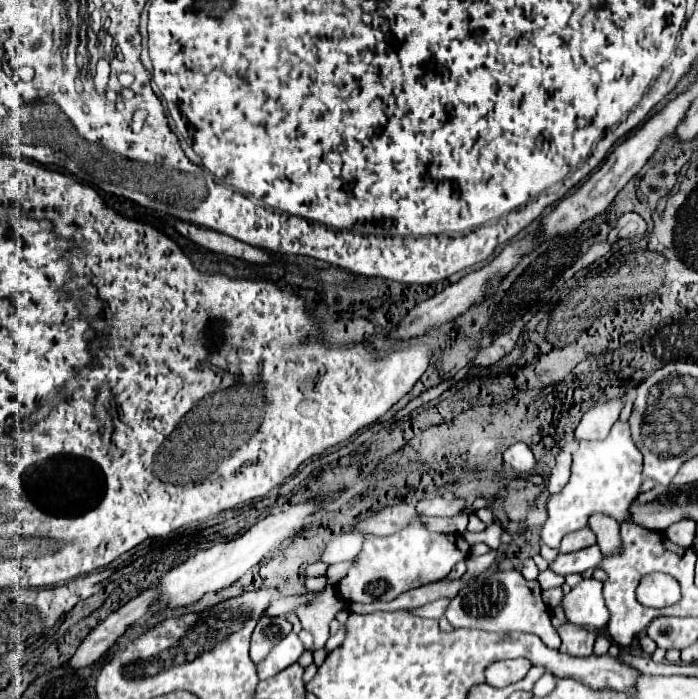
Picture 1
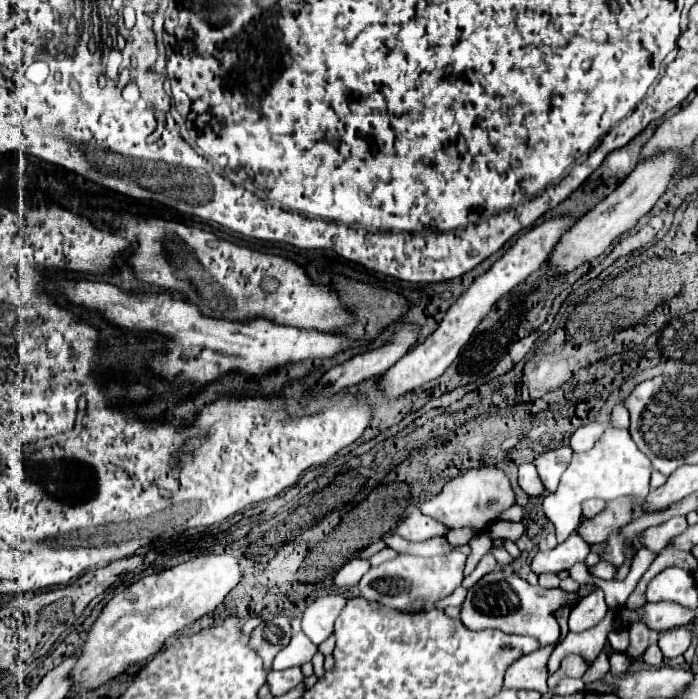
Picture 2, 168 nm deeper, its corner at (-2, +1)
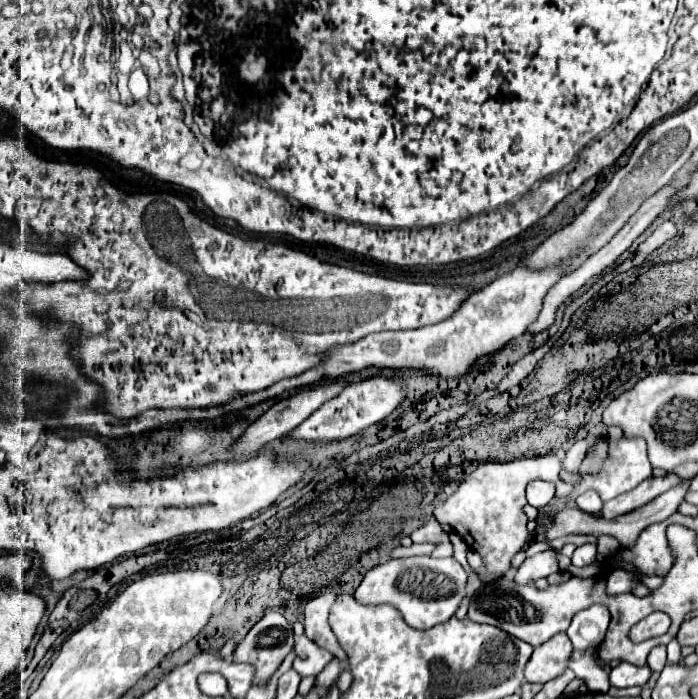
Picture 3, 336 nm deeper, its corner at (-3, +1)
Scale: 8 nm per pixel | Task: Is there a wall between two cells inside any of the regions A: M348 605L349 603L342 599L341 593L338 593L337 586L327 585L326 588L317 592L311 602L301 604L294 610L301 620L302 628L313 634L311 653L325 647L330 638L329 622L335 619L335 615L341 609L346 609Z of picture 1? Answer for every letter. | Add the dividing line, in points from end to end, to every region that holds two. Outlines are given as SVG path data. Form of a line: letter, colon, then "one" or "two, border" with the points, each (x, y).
A: one

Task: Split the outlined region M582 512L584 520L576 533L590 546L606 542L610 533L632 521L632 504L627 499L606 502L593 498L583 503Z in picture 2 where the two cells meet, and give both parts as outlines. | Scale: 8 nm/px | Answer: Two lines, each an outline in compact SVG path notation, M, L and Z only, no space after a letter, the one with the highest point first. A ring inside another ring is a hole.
M593 498L585 501L582 506L582 512L584 518L592 518L602 513L605 510L607 502L605 500L600 500L600 498Z
M627 499L607 502L605 510L598 516L584 518L576 530L590 546L600 545L609 538L609 534L632 521L632 504Z

